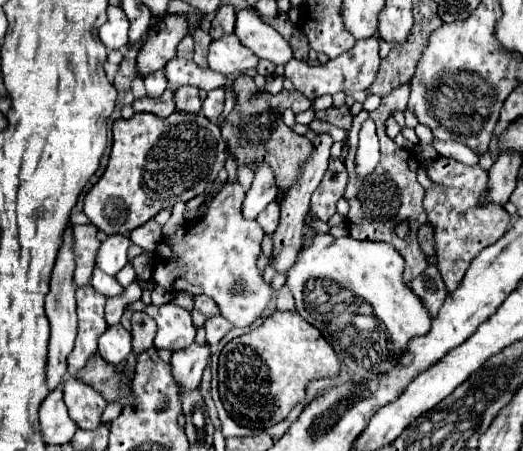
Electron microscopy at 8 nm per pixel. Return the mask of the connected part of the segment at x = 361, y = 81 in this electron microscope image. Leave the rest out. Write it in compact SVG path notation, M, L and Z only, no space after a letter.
M379 35L361 39L353 45L353 49L349 49L347 53L343 53L337 59L327 61L325 65L307 65L305 61L299 59L291 59L285 65L285 77L293 81L295 89L301 91L305 97L309 97L311 101L325 95L325 93L339 93L339 91L365 91L371 87L371 83L377 77L379 71Z

